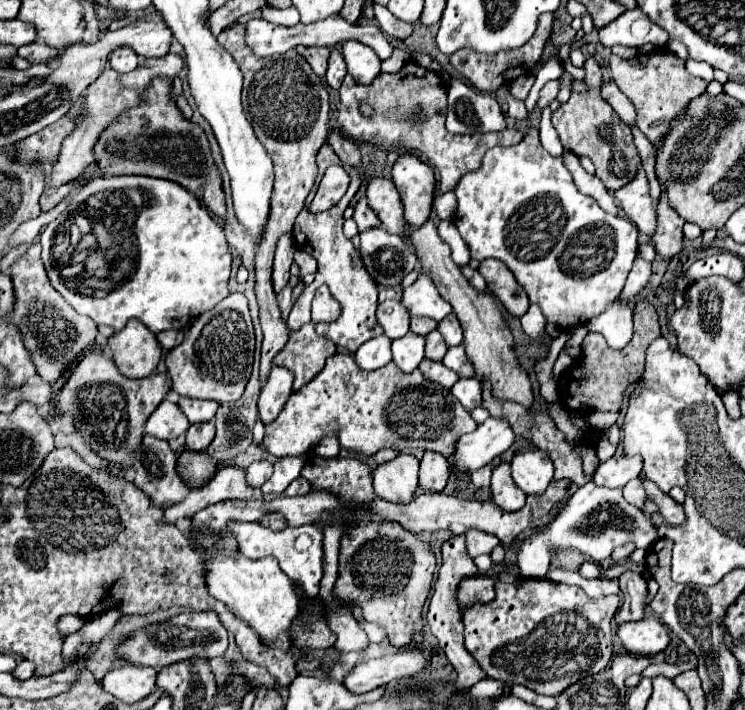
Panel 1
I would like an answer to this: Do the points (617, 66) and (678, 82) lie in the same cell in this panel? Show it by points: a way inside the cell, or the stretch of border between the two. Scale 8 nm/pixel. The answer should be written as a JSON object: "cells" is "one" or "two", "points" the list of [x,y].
{"cells":"one","points":[[641,83]]}

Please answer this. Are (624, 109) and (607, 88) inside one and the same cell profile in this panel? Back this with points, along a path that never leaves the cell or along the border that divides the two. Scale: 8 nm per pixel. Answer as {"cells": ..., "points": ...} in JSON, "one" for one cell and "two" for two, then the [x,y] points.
{"cells":"one","points":[[617,97]]}

